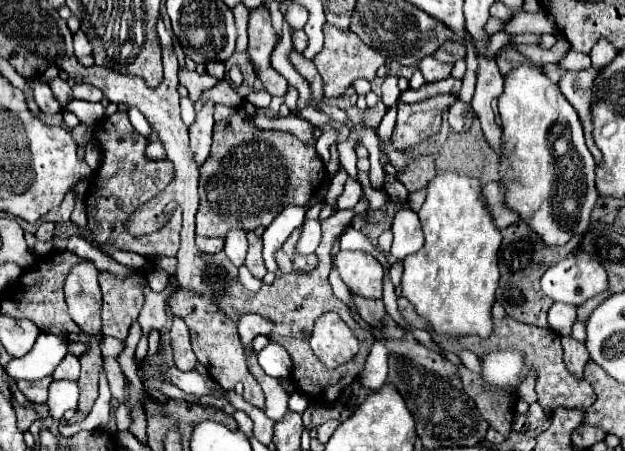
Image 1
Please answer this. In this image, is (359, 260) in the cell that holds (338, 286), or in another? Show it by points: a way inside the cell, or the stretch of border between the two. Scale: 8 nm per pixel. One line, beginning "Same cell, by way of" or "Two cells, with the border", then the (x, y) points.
Two cells, with the border (339, 250), (336, 253), (336, 257), (334, 257), (334, 269), (338, 271), (340, 279), (346, 283), (348, 291), (353, 296)

